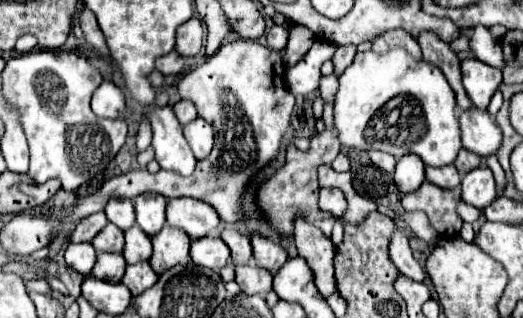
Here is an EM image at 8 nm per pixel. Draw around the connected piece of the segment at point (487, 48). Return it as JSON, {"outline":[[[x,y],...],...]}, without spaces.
{"outline":[[[482,25],[482,27],[476,27],[472,31],[472,41],[470,41],[470,49],[474,51],[476,59],[488,63],[488,65],[494,65],[498,67],[500,71],[504,69],[504,63],[500,59],[502,57],[502,45],[490,35],[490,31]]]}

